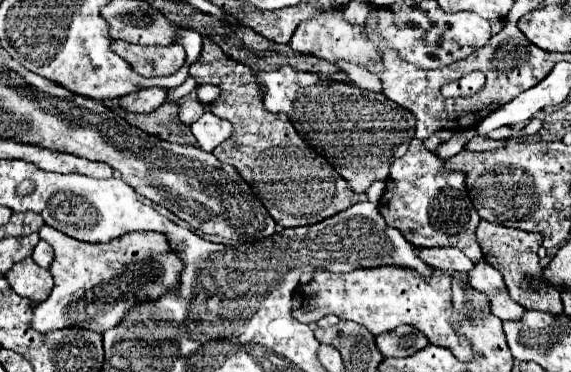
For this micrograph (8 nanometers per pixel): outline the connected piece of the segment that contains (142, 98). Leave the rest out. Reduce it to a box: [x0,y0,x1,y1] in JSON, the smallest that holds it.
[121,89,167,113]

